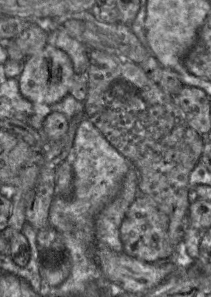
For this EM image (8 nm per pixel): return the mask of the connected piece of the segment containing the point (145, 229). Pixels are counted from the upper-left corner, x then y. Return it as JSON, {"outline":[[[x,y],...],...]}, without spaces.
{"outline":[[[138,195],[130,204],[120,227],[123,252],[133,258],[147,262],[165,262],[178,255],[178,247],[171,244],[169,218],[150,197]]]}

